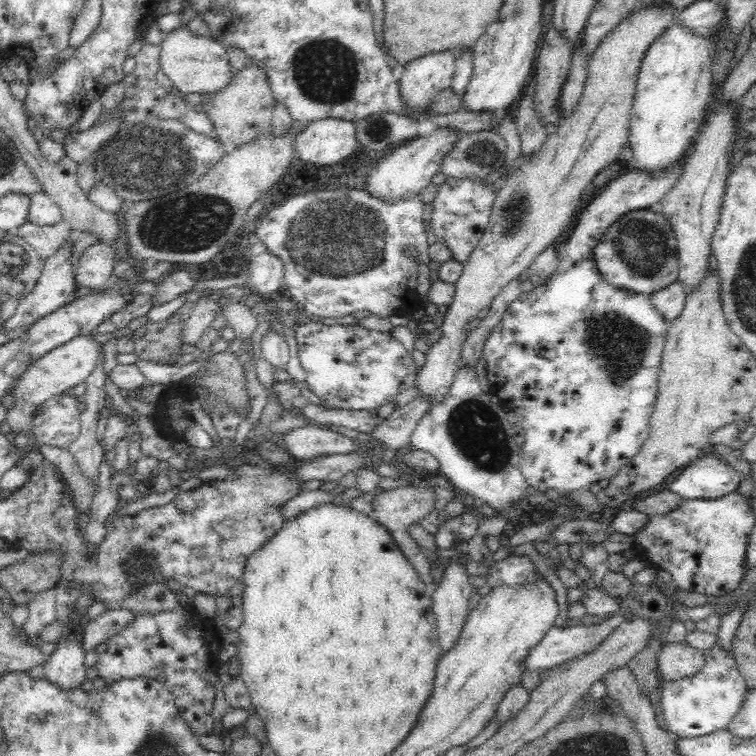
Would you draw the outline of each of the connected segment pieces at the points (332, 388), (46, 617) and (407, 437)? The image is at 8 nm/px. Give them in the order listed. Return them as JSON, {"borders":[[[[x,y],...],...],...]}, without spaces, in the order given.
{"borders":[[[[310,320],[293,329],[298,341],[299,360],[306,374],[305,382],[318,398],[324,400],[322,407],[326,409],[374,410],[395,401],[400,392],[414,386],[416,362],[391,332],[366,329],[359,323],[326,325]]],[[[50,588],[44,592],[38,592],[26,605],[29,616],[24,622],[21,634],[30,641],[40,642],[39,635],[43,628],[56,621],[56,589]]],[[[419,394],[414,400],[400,408],[396,408],[391,415],[379,424],[370,433],[377,444],[383,444],[386,448],[403,451],[411,444],[411,436],[422,418],[422,415],[432,409],[433,400],[427,400]]]]}

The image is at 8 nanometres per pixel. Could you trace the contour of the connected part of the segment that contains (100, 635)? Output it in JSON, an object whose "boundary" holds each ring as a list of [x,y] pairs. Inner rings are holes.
{"boundary":[[[111,607],[104,614],[87,622],[81,640],[84,652],[94,649],[97,644],[106,642],[136,618],[137,614],[126,608]]]}

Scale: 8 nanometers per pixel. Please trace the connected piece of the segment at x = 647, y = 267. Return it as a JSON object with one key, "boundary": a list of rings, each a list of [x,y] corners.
{"boundary":[[[640,209],[624,213],[607,228],[593,248],[593,259],[602,278],[610,285],[649,295],[677,279],[677,244],[672,225],[662,213]]]}

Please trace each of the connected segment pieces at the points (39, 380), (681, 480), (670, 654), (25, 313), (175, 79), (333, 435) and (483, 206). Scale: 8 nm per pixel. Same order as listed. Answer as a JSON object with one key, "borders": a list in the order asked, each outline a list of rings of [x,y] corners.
{"borders":[[[[92,335],[76,336],[74,340],[68,340],[66,344],[53,348],[36,362],[28,365],[28,368],[19,376],[16,384],[11,387],[14,395],[14,406],[7,412],[5,426],[7,433],[12,436],[19,432],[31,430],[31,420],[35,415],[36,409],[52,396],[62,394],[68,388],[85,382],[87,376],[92,374],[93,368],[98,364],[101,345],[93,340]]],[[[708,450],[696,462],[686,465],[663,487],[683,498],[714,498],[738,489],[743,479],[726,461],[708,456]]],[[[664,641],[657,660],[662,682],[694,676],[704,668],[706,662],[703,651],[692,647],[686,641]]],[[[68,238],[68,242],[58,248],[56,252],[45,259],[45,265],[42,269],[38,282],[34,285],[34,288],[24,295],[19,301],[16,312],[10,319],[3,322],[3,331],[12,331],[14,328],[28,328],[36,322],[39,318],[54,312],[57,308],[68,304],[74,300],[73,290],[76,287],[75,274],[73,273],[74,262],[71,260],[71,238]]],[[[185,26],[164,35],[159,57],[159,68],[172,81],[179,95],[198,93],[213,94],[222,92],[234,78],[230,67],[227,49],[215,39],[190,32]]],[[[318,425],[293,428],[283,434],[283,439],[295,463],[315,457],[348,454],[361,445],[358,441]]],[[[447,177],[446,181],[437,186],[438,193],[434,195],[432,211],[427,215],[427,225],[434,232],[436,242],[445,244],[451,252],[452,259],[466,262],[473,248],[484,236],[492,206],[496,199],[493,186],[486,186],[484,177],[470,179],[455,179]]]]}

